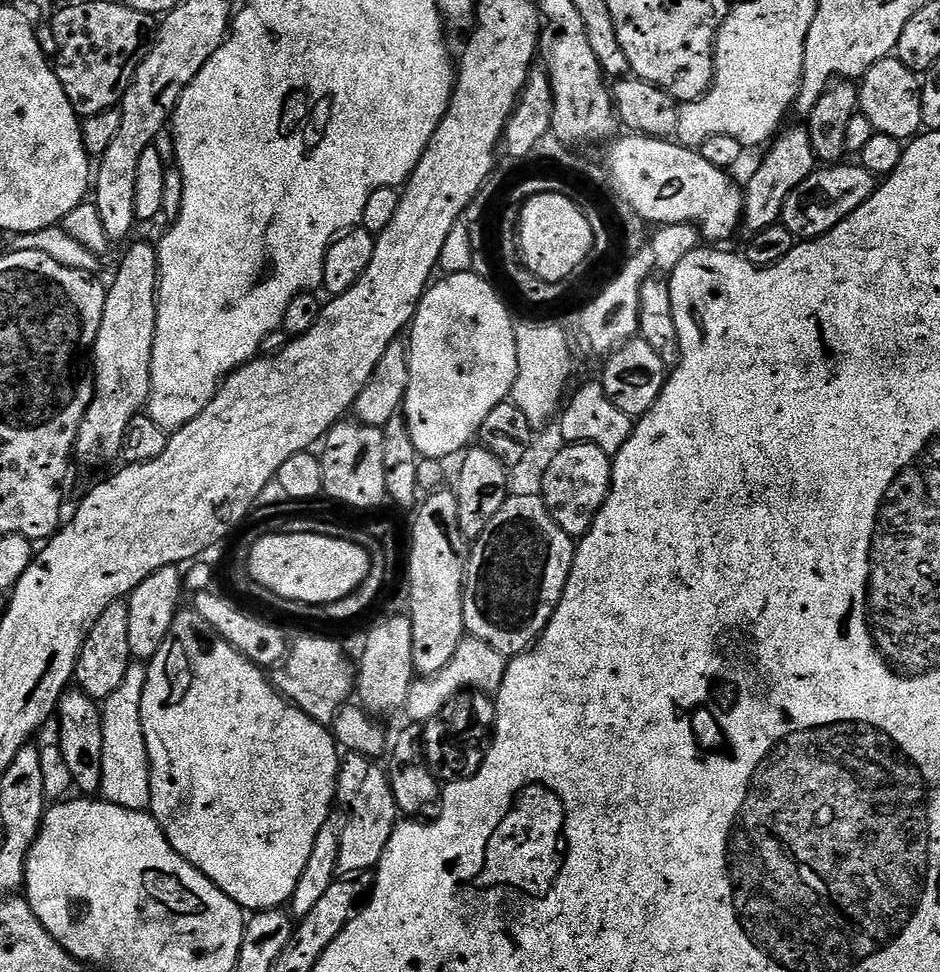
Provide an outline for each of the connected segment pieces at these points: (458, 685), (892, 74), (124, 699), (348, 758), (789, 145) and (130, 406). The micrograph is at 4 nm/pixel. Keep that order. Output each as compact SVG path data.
M466 636L455 651L454 658L447 663L435 677L420 678L413 681L408 691L403 713L411 723L424 724L442 710L446 702L463 691L475 691L482 694L494 694L499 691L505 676L507 659L500 652L476 637Z
M895 58L880 60L859 81L859 111L870 118L873 133L881 132L890 138L908 142L921 131L924 115L920 89L922 80L917 73L910 71L902 61Z
M133 662L122 678L122 686L102 701L102 782L100 792L110 804L126 810L145 811L151 805L150 778L152 768L148 764L146 738L142 734L142 690L146 686L148 669L143 663Z
M345 755L336 778L336 798L339 807L344 807L348 815L348 821L343 821L340 830L338 850L338 869L344 874L371 873L382 858L382 850L386 850L386 842L390 842L390 834L398 823L398 809L387 771L376 763L375 759L367 756Z
M805 127L790 128L775 139L766 158L751 176L748 186L744 188L743 227L749 233L761 232L781 221L786 198L797 189L814 172L818 166L813 146L810 144L808 131Z
M150 243L136 244L124 257L120 260L120 269L116 272L116 277L112 280L112 285L107 285L104 294L104 309L102 310L102 322L98 326L98 334L96 335L96 347L94 349L94 375L96 377L96 395L92 397L90 406L84 415L84 421L80 427L80 432L76 436L75 455L80 456L90 463L96 464L99 460L116 460L120 454L122 446L122 434L126 434L126 426L130 422L130 418L141 415L142 409L147 405L148 395L150 394L150 386L152 385L152 355L154 354L154 338L156 337L156 286L158 283L158 273L156 270L156 250Z

